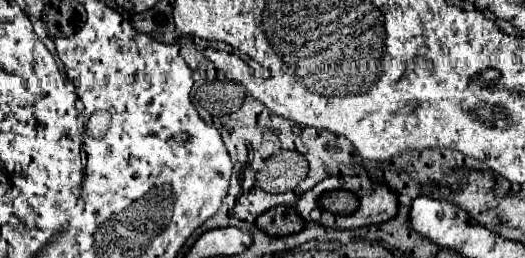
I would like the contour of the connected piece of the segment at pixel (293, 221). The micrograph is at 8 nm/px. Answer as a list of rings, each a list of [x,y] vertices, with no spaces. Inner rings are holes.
[[[281,205],[281,207],[273,207],[267,213],[263,213],[257,219],[257,227],[265,231],[267,235],[281,237],[281,235],[301,231],[305,227],[305,221],[301,219],[301,215],[295,211],[293,205]]]

